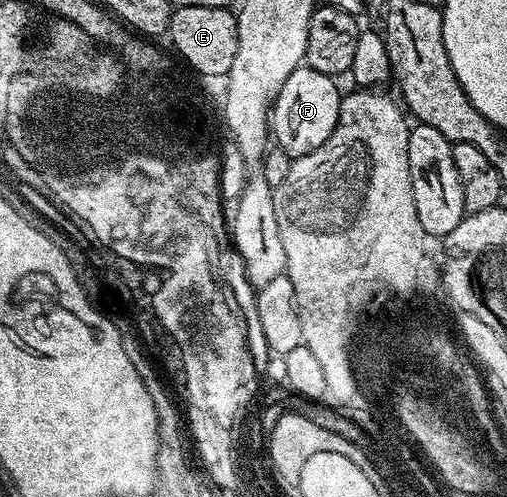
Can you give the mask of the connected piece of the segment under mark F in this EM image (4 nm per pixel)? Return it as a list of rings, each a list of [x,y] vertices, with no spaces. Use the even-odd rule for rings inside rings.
[[[308,67],[297,68],[283,83],[282,90],[279,91],[271,108],[271,137],[276,148],[281,149],[290,159],[296,159],[315,151],[320,145],[327,143],[331,131],[335,131],[343,96],[342,90],[337,90],[337,84],[334,78]]]

